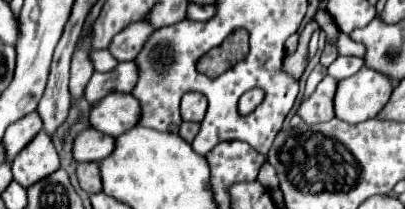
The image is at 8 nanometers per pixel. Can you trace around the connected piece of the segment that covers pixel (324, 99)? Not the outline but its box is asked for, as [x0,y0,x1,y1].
[299,77,337,125]

